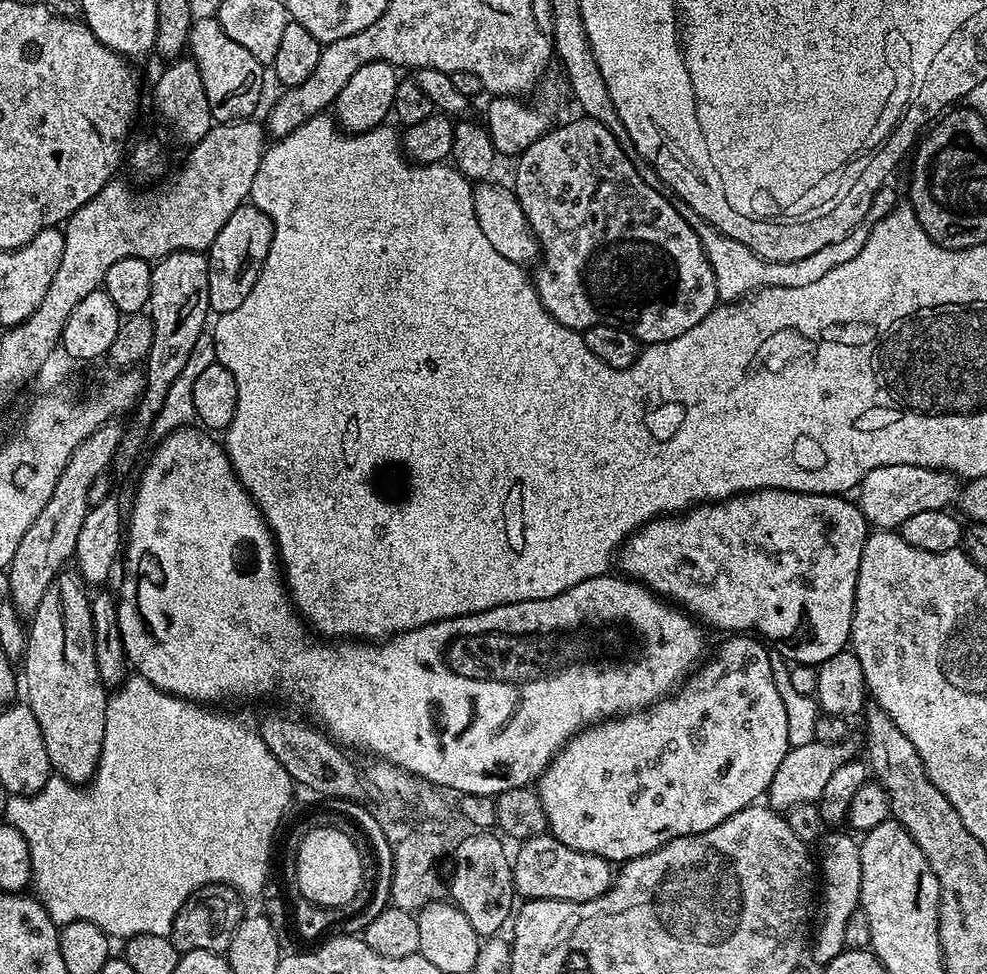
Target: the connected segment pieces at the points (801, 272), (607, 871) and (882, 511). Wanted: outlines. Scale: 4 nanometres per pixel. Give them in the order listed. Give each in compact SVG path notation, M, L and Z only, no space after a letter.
M891 186L880 188L870 202L870 210L858 226L846 238L838 238L838 242L830 242L830 246L822 246L822 250L810 254L806 258L798 258L798 262L774 262L773 260L764 260L752 248L747 248L742 242L731 240L725 232L720 232L710 222L706 222L686 202L681 200L675 201L678 214L686 218L688 225L698 234L698 242L702 242L702 250L710 262L710 270L714 270L714 282L716 283L716 294L721 301L735 302L751 296L753 292L759 292L761 288L793 288L794 286L811 286L812 283L818 282L830 270L842 266L845 262L850 262L862 246L866 246L866 238L870 238L870 230L882 218L886 218L896 207L898 197Z
M551 834L531 836L514 852L512 860L512 887L515 895L530 900L569 900L588 902L606 894L612 888L614 864L600 856L570 850Z
M878 466L862 478L858 503L869 525L876 530L896 530L906 518L922 514L922 510L947 509L957 503L962 487L953 473L926 466Z

